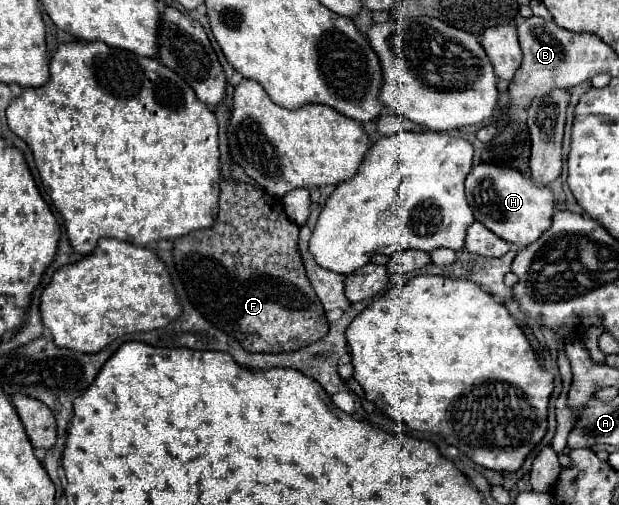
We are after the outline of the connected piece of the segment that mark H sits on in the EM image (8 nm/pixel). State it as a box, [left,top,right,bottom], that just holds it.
[465,164,557,248]

